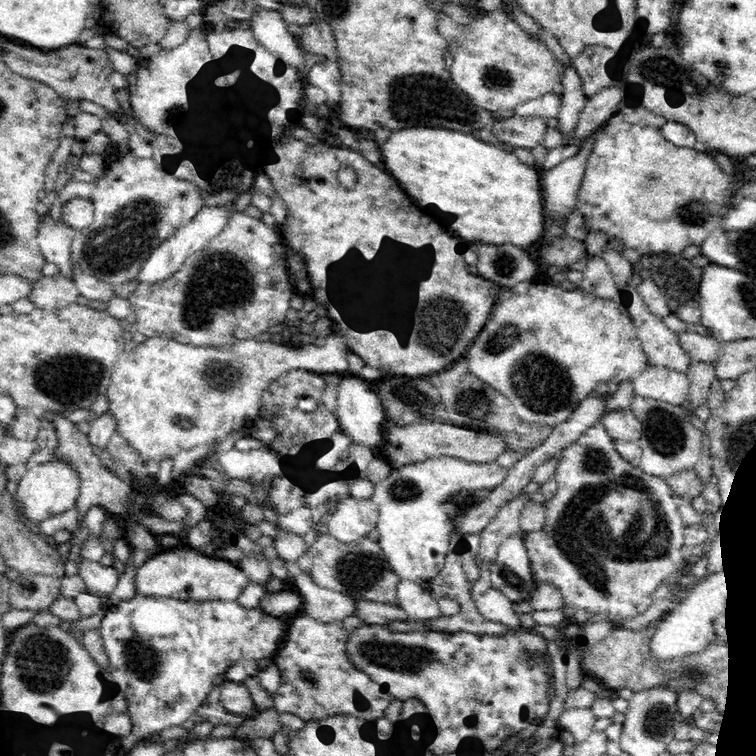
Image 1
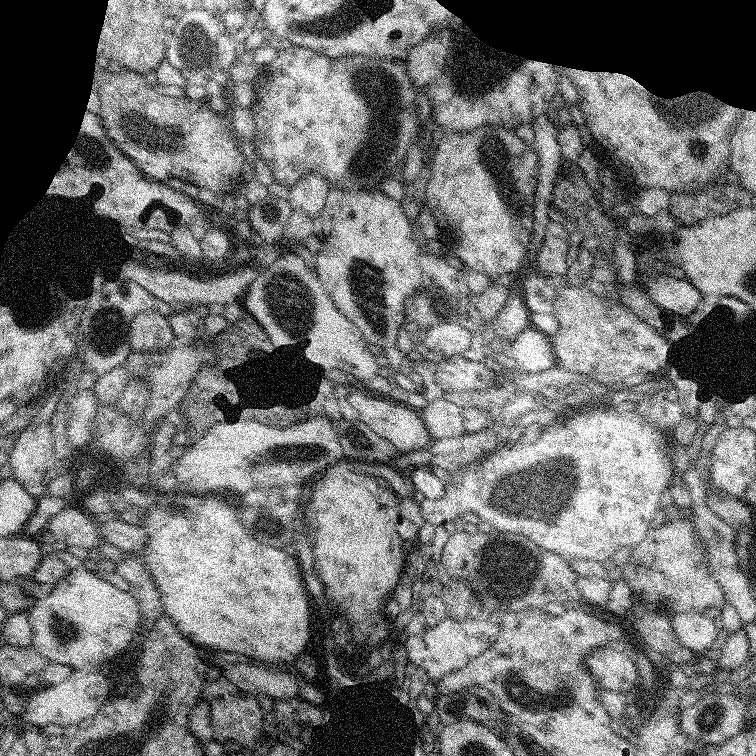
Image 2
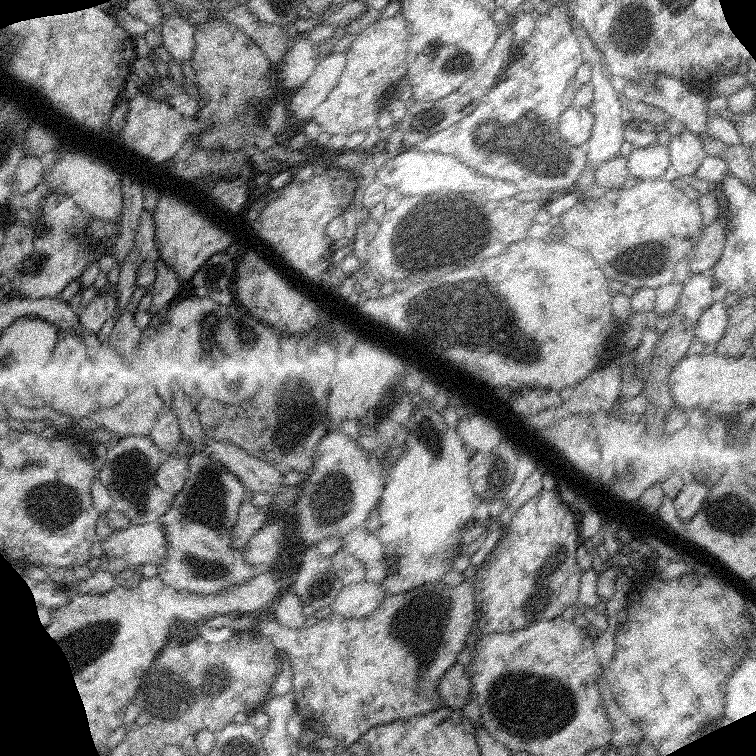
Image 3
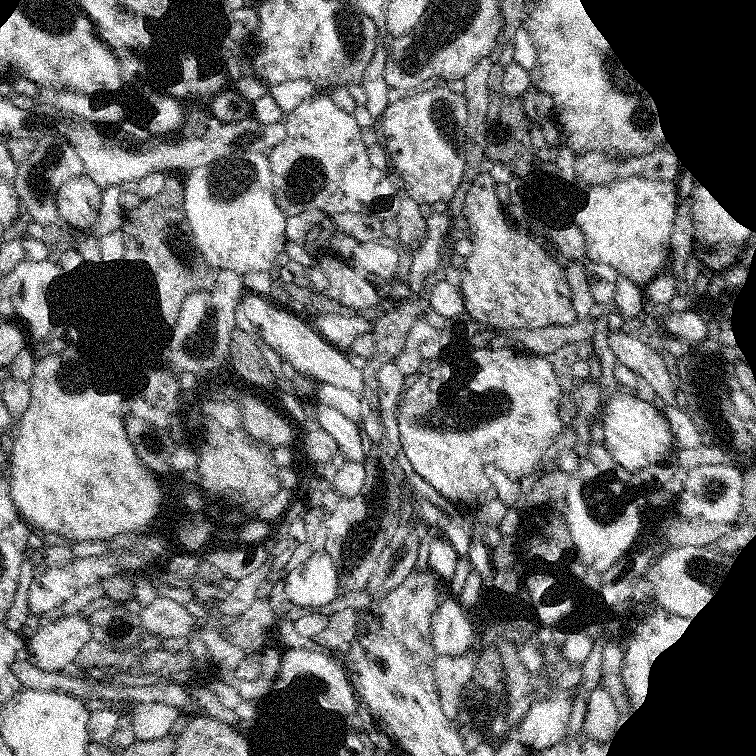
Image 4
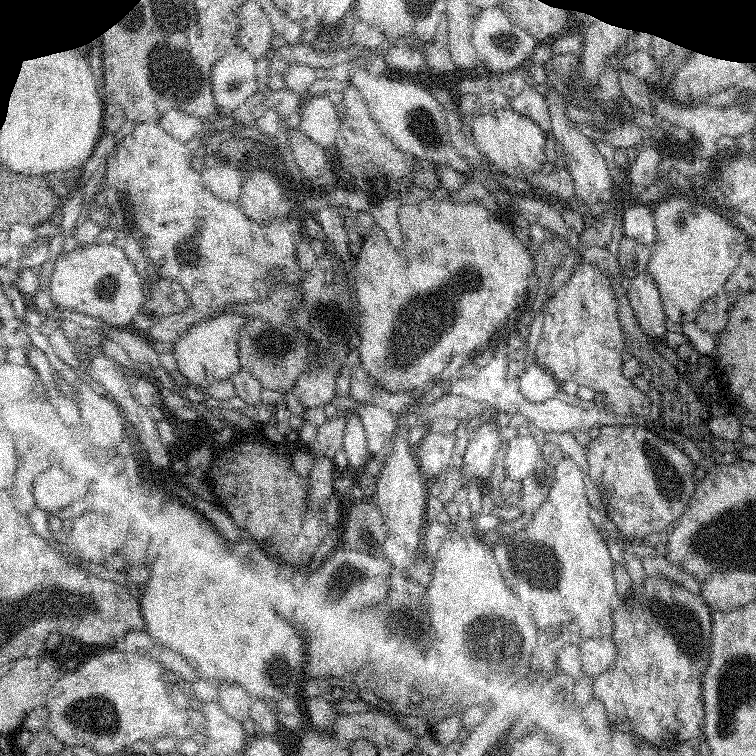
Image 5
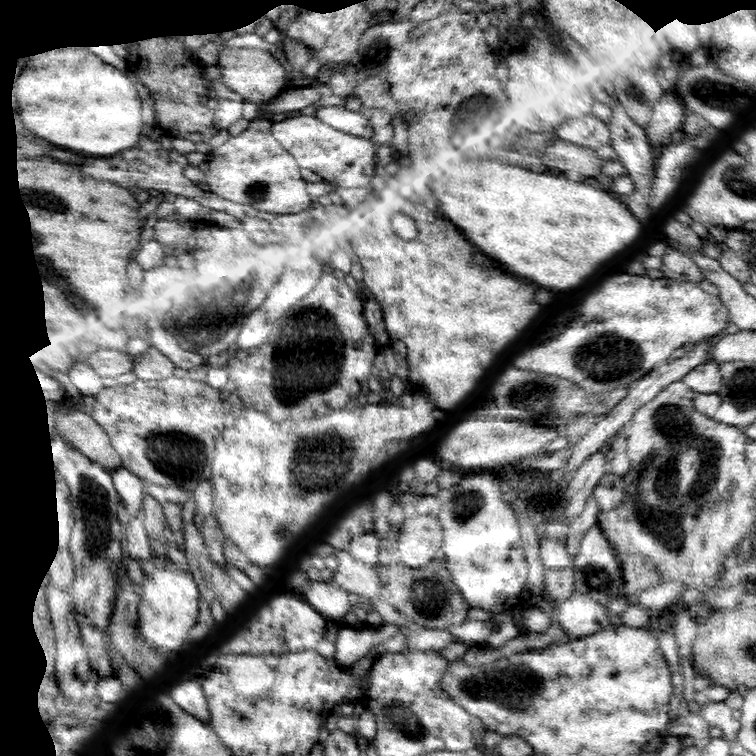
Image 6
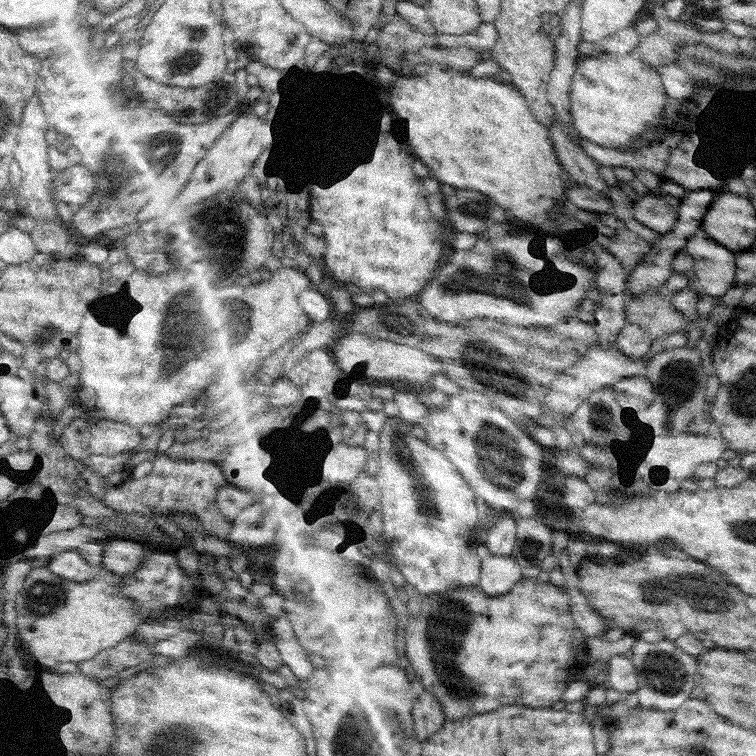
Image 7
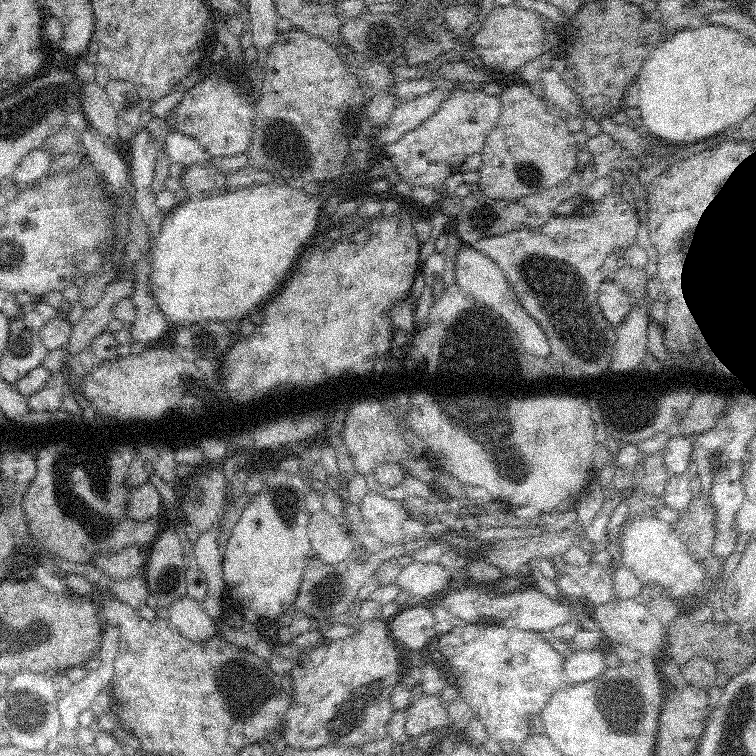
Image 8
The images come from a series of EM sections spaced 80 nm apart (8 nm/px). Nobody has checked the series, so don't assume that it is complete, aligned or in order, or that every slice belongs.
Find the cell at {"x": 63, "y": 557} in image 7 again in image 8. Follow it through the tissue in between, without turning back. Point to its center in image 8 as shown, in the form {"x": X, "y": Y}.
{"x": 582, "y": 666}

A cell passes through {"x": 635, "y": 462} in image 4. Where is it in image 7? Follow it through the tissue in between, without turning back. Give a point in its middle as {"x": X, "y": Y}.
{"x": 18, "y": 403}

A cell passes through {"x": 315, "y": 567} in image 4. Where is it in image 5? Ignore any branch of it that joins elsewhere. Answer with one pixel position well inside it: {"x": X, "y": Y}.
{"x": 206, "y": 354}

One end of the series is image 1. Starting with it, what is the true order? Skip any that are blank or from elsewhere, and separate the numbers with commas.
1, 6, 8, 3, 7, 2, 5, 4

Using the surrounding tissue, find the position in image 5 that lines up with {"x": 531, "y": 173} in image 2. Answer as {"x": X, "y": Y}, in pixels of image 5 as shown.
{"x": 675, "y": 445}

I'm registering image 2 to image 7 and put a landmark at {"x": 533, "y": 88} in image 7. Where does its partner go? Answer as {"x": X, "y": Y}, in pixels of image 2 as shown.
{"x": 167, "y": 636}

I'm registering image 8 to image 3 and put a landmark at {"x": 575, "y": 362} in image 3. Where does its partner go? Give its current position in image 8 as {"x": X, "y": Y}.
{"x": 549, "y": 494}

